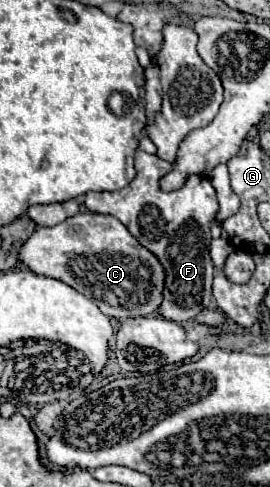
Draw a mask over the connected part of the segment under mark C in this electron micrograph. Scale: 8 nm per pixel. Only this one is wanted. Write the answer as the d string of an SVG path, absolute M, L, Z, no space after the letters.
M85 212L67 218L53 228L37 228L21 246L19 260L35 274L57 278L79 290L105 316L115 316L119 320L149 316L159 312L163 302L165 274L159 258L141 246L113 216Z

